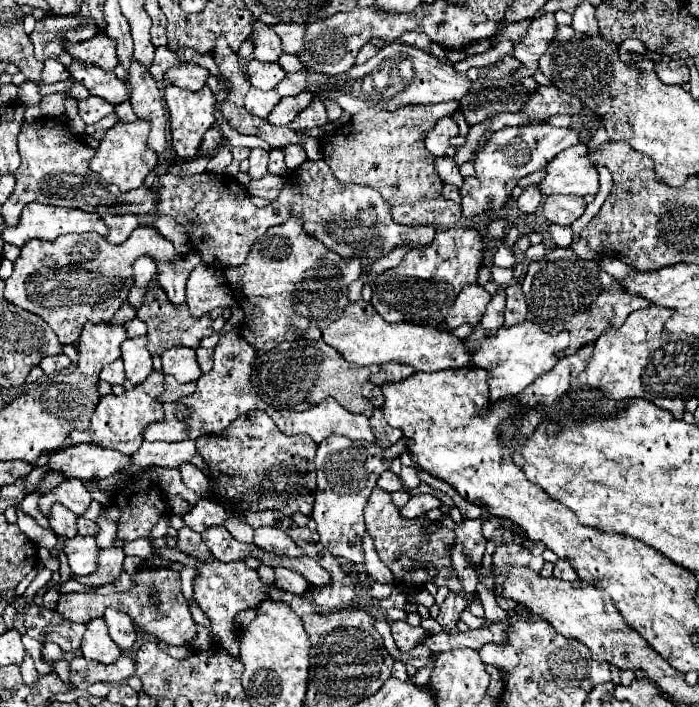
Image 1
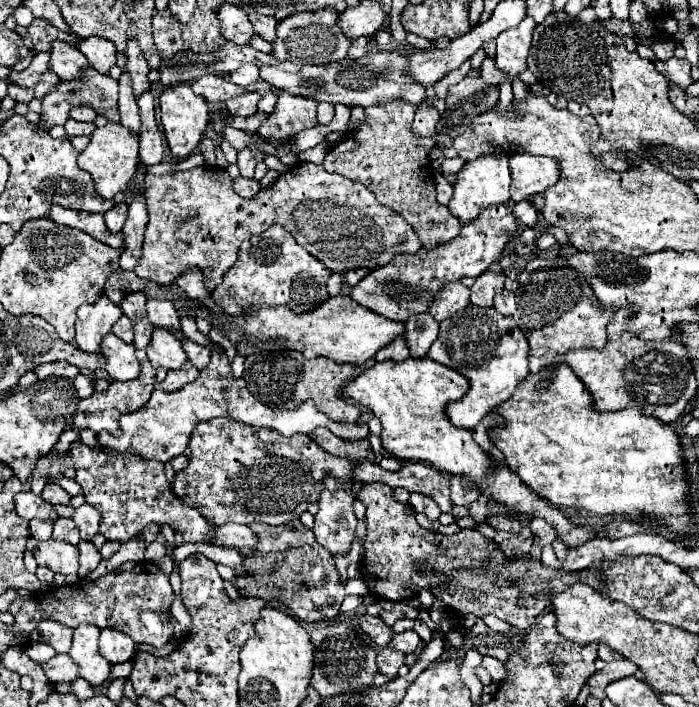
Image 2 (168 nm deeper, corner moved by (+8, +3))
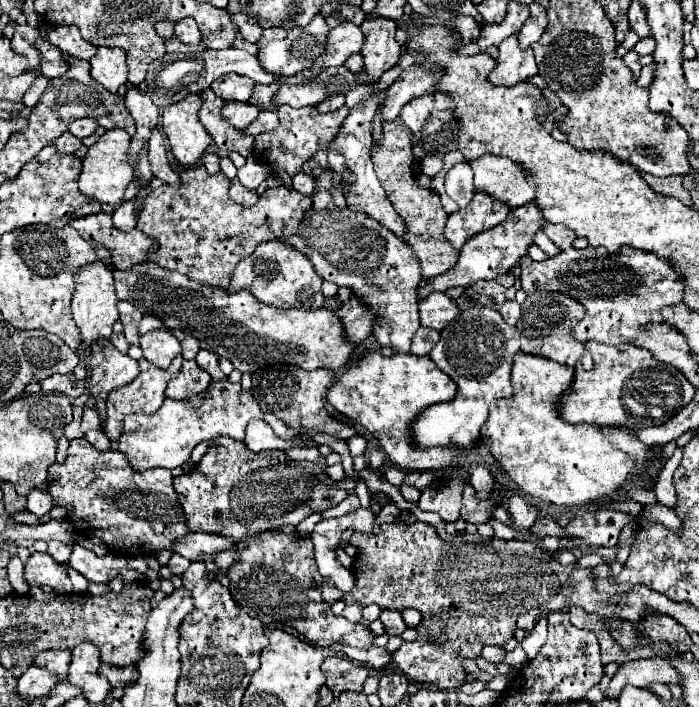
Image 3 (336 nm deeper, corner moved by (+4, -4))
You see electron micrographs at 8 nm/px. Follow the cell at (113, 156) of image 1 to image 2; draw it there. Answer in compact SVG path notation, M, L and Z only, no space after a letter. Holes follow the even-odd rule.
M107 122L103 128L97 128L93 132L89 146L79 154L77 164L81 170L91 174L95 188L103 198L113 198L117 192L127 190L131 178L139 168L137 136L129 128L123 128L123 124L119 122Z

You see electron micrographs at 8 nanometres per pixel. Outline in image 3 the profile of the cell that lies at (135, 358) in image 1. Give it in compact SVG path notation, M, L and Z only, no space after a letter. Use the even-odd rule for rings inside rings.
M109 339L91 345L89 359L89 393L97 401L105 401L111 389L131 383L139 375L139 365L129 355L119 353Z

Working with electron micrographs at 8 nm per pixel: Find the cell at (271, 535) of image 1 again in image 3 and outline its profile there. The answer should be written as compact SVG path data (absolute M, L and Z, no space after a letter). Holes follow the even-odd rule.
M189 533L187 537L179 539L175 547L171 547L173 553L179 553L187 557L189 561L195 561L201 553L217 553L221 549L233 547L231 539L223 535L207 535L207 533Z

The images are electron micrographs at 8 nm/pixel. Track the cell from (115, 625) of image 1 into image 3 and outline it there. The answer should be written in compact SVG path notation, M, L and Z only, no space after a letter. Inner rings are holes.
M101 665L99 667L99 675L107 677L107 681L111 683L111 687L121 687L121 689L125 689L131 683L135 683L135 679L137 679L137 673L135 673L133 665L129 665L129 667Z

